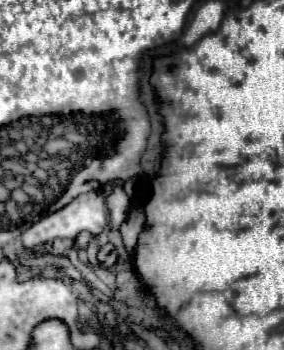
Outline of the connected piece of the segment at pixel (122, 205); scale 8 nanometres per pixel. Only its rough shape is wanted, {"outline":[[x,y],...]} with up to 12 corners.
{"outline":[[121,186],[107,198],[111,228],[119,228],[129,210],[129,198]]}

